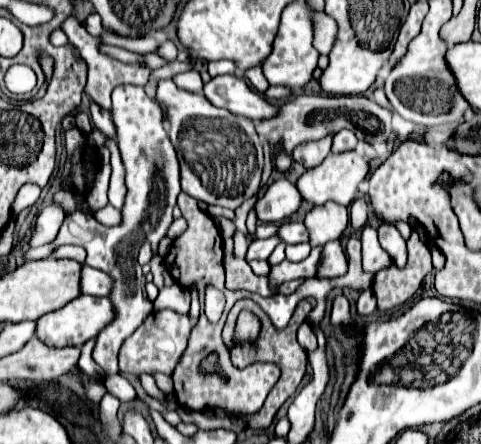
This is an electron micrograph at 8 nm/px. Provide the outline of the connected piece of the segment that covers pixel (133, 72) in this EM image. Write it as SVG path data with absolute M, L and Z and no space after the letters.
M70 16L70 18L66 20L66 24L62 26L62 30L64 30L66 36L70 38L70 42L76 44L76 48L80 50L82 58L84 58L86 64L88 64L88 84L86 84L86 94L90 94L90 96L94 98L94 102L96 102L100 108L104 108L104 110L108 110L108 112L112 110L110 94L112 94L112 90L114 90L116 86L120 86L120 84L140 84L140 86L144 86L144 84L148 82L150 68L146 68L146 64L124 64L124 62L112 58L110 54L104 54L104 52L100 50L102 38L90 36L90 34L84 30L84 26L82 26L80 22L76 22L74 16Z

